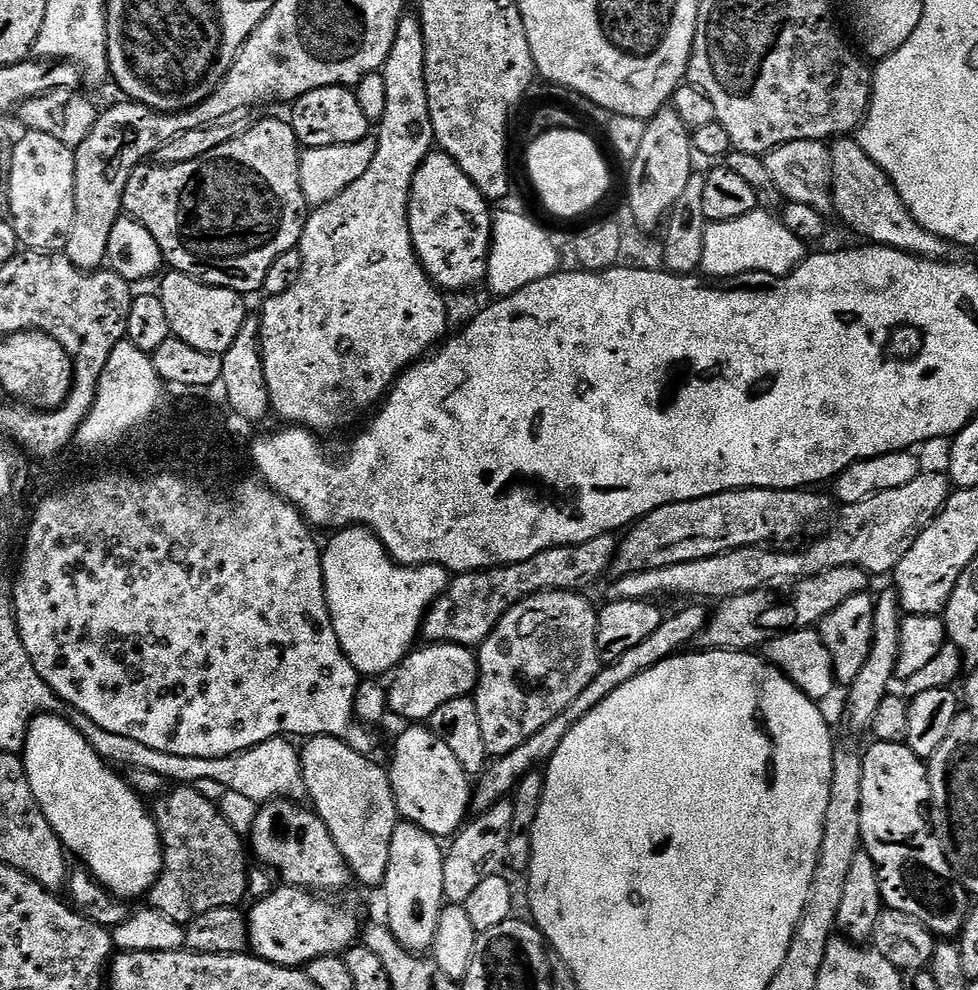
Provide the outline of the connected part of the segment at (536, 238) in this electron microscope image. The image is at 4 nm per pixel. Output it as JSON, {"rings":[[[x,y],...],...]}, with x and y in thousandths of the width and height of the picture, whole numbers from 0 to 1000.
{"rings":[[[508,213],[506,215],[503,223],[503,252],[499,255],[499,278],[497,280],[497,291],[504,295],[502,297],[504,300],[510,301],[526,297],[542,285],[550,285],[554,281],[564,279],[573,270],[573,255],[554,227],[547,226],[542,219],[535,218],[532,214]]]}

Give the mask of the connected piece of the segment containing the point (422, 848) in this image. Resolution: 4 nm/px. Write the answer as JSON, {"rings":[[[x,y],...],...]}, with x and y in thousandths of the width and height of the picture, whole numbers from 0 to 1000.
{"rings":[[[416,830],[406,831],[403,846],[399,846],[399,875],[391,894],[397,916],[395,935],[417,962],[434,964],[441,959],[448,927],[456,916],[452,895],[455,858],[450,853],[447,845]]]}

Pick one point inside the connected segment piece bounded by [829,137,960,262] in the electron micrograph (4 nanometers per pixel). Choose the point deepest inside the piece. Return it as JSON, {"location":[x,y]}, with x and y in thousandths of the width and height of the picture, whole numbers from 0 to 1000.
{"location":[882,197]}

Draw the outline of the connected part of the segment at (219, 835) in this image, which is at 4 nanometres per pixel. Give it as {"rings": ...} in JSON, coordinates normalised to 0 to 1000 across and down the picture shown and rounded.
{"rings":[[[180,794],[169,799],[158,809],[157,827],[164,839],[164,851],[168,859],[168,879],[153,902],[154,916],[168,925],[172,925],[182,934],[191,935],[195,929],[224,917],[240,917],[248,914],[249,905],[255,904],[254,877],[255,862],[251,849],[240,840],[220,811],[207,806],[196,794]]]}

